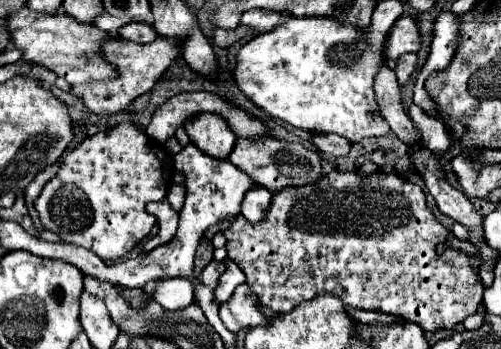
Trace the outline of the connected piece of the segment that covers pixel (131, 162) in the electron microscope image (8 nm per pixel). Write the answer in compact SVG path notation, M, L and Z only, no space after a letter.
M122 122L108 132L88 136L70 152L34 206L46 230L94 252L102 260L116 260L152 232L156 216L146 212L146 204L166 196L172 174L170 150L150 140L136 124Z

